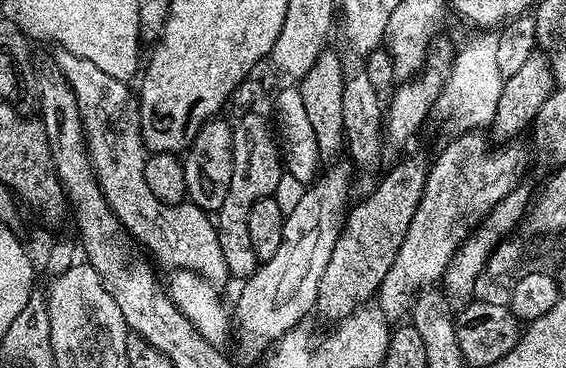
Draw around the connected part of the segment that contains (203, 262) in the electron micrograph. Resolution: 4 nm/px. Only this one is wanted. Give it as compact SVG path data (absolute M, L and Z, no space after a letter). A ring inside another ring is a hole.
M62 49L56 52L53 62L67 78L68 85L77 97L87 152L95 176L123 230L136 244L144 243L167 269L196 271L202 279L208 279L216 285L222 284L222 279L228 278L229 272L212 216L190 201L161 202L153 197L145 182L145 161L149 152L141 137L136 92L126 82L99 69L92 61Z

